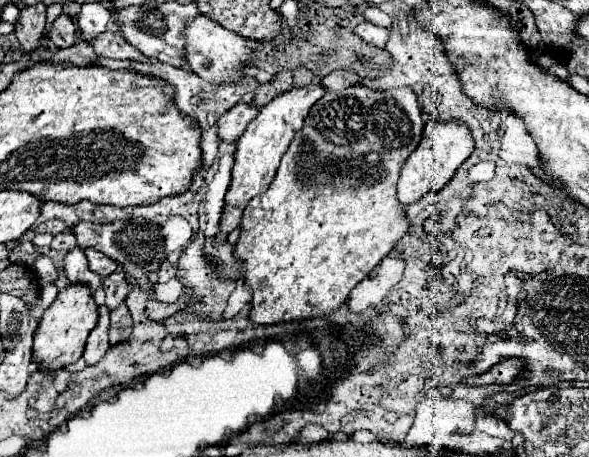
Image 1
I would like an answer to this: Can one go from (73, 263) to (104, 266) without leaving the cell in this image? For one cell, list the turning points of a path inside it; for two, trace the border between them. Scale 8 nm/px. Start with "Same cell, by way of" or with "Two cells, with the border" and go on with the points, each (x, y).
Two cells, with the border (85, 251), (87, 263), (89, 264), (90, 270), (97, 272), (100, 276), (103, 277)

